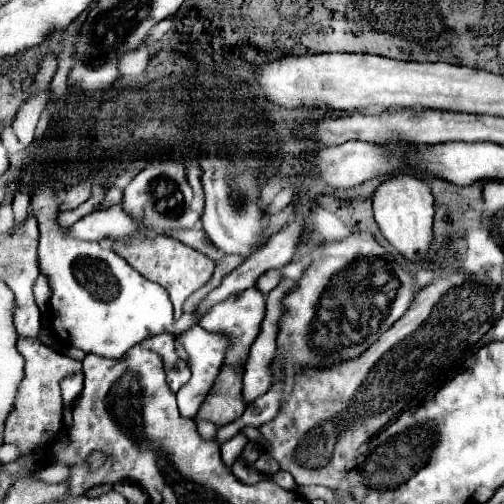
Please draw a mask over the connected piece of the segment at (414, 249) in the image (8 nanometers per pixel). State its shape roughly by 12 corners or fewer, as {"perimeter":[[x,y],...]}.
{"perimeter":[[410,170],[374,194],[374,218],[408,260],[430,252],[434,196]]}

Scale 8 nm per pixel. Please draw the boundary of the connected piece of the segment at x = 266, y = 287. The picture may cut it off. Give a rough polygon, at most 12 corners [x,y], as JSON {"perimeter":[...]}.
{"perimeter":[[268,270],[256,280],[256,288],[268,294],[278,286],[282,270]]}

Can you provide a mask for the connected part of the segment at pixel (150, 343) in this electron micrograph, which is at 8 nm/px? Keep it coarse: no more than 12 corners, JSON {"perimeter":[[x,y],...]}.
{"perimeter":[[158,334],[142,342],[144,348],[158,352],[166,370],[176,366],[172,334]]}

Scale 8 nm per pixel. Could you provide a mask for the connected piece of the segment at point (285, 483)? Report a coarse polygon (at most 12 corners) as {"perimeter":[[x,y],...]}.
{"perimeter":[[280,470],[271,479],[286,490],[297,488],[289,472]]}

